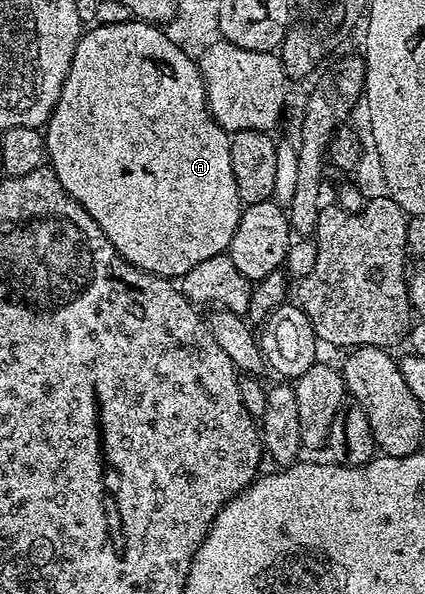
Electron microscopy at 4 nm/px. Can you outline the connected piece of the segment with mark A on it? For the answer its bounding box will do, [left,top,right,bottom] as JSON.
[43,21,243,277]

